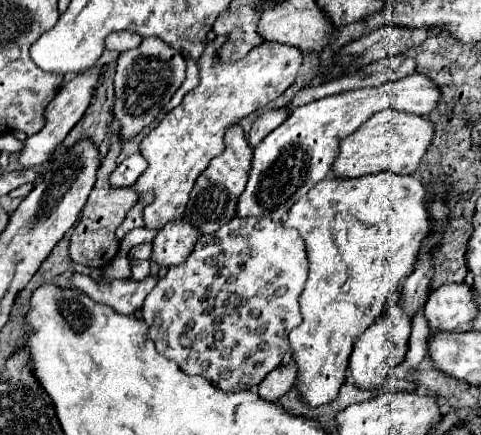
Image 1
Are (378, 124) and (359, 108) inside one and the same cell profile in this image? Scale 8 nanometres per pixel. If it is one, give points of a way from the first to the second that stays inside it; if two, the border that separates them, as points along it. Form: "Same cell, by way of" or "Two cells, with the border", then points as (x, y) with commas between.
Two cells, with the border (331, 175), (332, 166), (338, 157), (339, 147), (344, 138), (358, 130), (374, 114), (382, 110), (394, 109), (426, 117)

